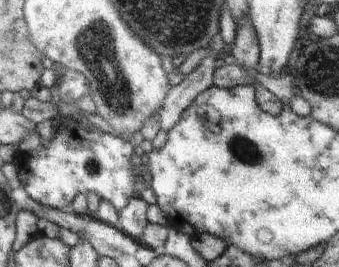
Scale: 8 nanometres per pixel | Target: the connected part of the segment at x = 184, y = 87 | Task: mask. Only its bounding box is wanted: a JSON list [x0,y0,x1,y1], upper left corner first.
[159,36,224,132]

